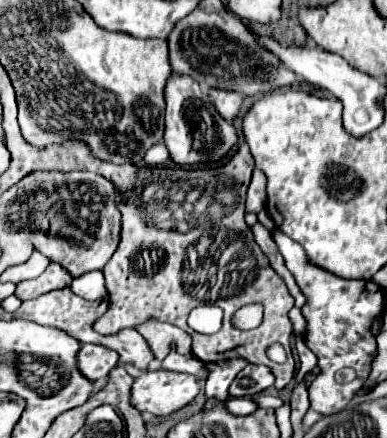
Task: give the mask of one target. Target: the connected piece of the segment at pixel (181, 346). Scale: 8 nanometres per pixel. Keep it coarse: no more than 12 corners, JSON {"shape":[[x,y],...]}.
{"shape":[[147,320],[136,327],[154,356],[190,354],[192,338],[182,328]]}

